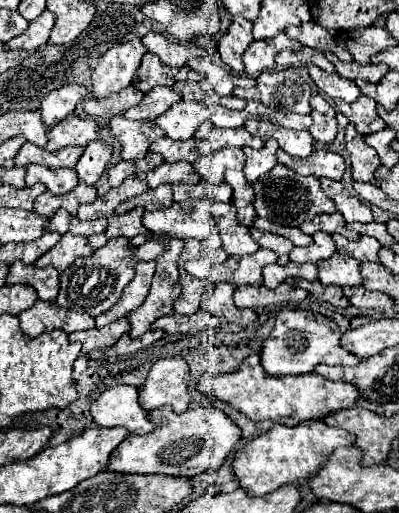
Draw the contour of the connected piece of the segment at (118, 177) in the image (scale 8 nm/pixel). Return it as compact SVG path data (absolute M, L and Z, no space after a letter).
M148 152L148 160L146 158L140 158L140 160L130 160L130 162L116 162L110 170L108 170L108 178L110 178L110 186L112 188L118 188L128 176L134 176L138 172L148 172L148 170L154 170L156 166L162 164L162 156L160 154L154 154L154 152Z

